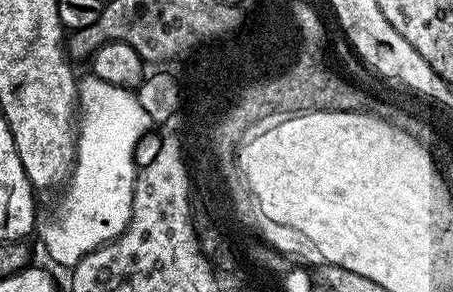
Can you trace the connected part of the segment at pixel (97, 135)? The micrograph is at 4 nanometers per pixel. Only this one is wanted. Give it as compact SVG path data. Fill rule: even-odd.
M86 74L78 80L78 106L76 109L76 147L74 150L74 170L70 173L70 179L65 185L64 193L66 197L58 204L58 217L50 220L47 224L39 223L36 228L36 236L42 239L42 244L46 247L46 252L50 255L50 260L54 264L59 264L65 270L73 270L80 262L82 256L86 256L92 250L96 250L100 245L107 244L110 240L115 240L122 231L130 224L130 215L132 214L132 194L134 193L134 177L136 175L136 163L134 164L134 151L138 148L138 143L142 140L142 135L149 128L152 128L152 121L148 118L144 106L140 106L137 95L131 89L112 86L112 82L104 82L104 78L96 78L93 74Z

